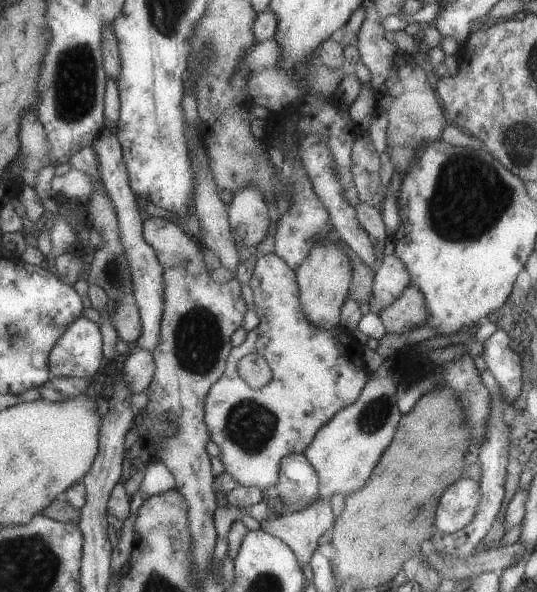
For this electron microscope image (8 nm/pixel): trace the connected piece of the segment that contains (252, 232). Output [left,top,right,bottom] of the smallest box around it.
[228,185,270,251]

